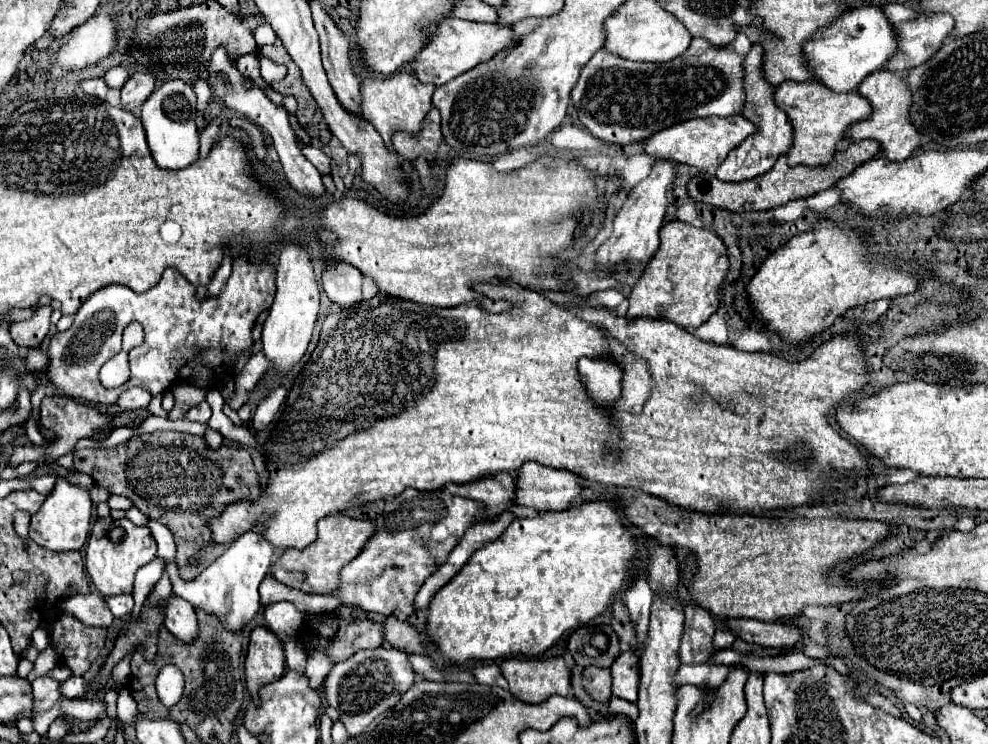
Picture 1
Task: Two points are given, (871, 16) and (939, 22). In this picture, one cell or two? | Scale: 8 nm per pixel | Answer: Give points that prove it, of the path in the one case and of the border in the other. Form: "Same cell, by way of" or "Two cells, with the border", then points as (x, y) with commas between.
Two cells, with the border (883, 7), (886, 17), (897, 29), (899, 35), (898, 53), (887, 62), (884, 69)

